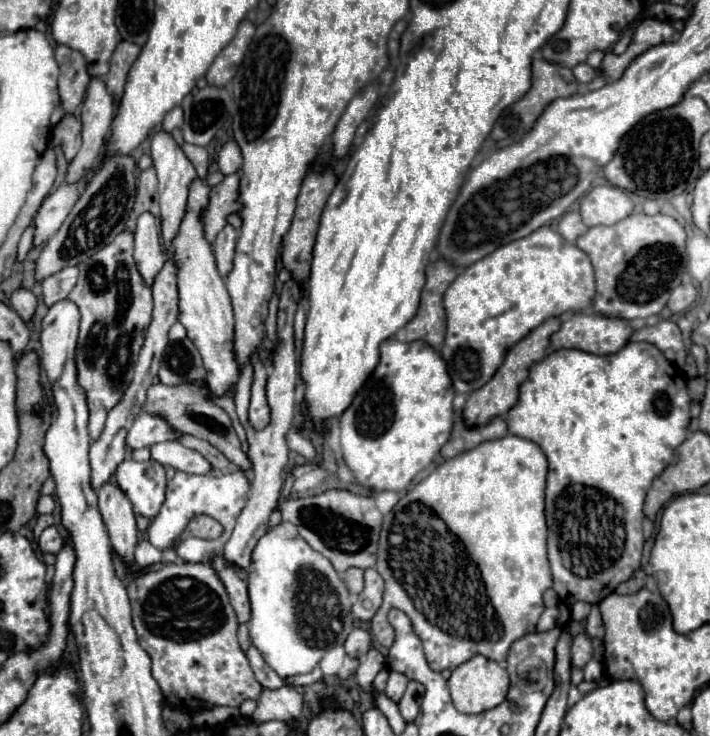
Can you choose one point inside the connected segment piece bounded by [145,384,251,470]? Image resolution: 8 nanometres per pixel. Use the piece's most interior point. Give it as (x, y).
(186, 407)

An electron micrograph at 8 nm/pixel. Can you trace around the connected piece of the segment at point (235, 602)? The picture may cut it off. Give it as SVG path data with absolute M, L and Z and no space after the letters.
M221 560L221 566L215 566L215 572L227 588L231 606L235 608L239 622L247 622L251 618L251 606L247 594L247 576L249 576L247 570Z

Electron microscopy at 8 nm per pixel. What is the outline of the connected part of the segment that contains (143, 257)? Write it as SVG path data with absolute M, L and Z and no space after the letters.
M141 214L135 230L135 264L147 286L153 286L155 276L165 264L165 252L159 242L157 218L153 214Z

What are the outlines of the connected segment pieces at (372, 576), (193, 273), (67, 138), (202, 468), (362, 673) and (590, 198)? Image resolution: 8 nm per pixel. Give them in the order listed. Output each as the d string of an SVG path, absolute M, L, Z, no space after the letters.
M365 570L365 588L357 596L357 602L353 604L353 612L359 620L371 620L377 608L381 606L383 598L383 578L377 570Z
M195 178L189 184L189 198L183 222L179 226L177 236L171 242L173 262L177 268L177 288L179 288L179 322L187 330L187 338L195 344L203 358L203 366L207 370L207 386L217 396L233 396L231 386L239 380L239 366L233 354L233 310L231 298L227 294L225 282L217 272L213 246L205 238L203 212L209 204L211 186Z
M69 112L51 130L51 146L61 146L67 160L71 160L81 146L81 120Z
M159 442L151 446L151 458L187 474L207 474L211 470L211 464L199 452L185 448L179 442Z
M371 646L371 650L365 654L365 658L363 658L363 662L361 662L359 670L357 670L357 682L359 682L359 686L363 690L371 692L371 682L373 682L373 678L377 676L377 672L383 666L385 666L385 658L381 656L381 652L375 646Z
M595 186L581 198L579 212L585 226L611 226L633 212L633 200L617 186Z

